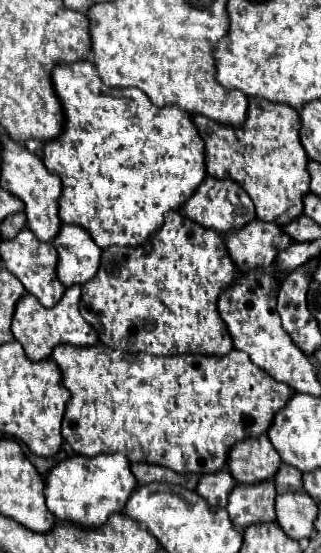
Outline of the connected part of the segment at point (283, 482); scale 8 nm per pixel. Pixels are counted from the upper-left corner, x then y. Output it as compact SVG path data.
M281 465L275 475L277 493L297 493L303 491L303 473L299 469L293 469L291 465Z

